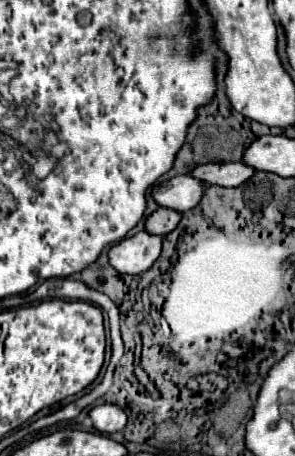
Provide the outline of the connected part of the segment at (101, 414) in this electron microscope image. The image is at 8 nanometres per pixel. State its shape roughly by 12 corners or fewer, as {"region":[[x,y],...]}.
{"region":[[116,405],[90,411],[98,433],[116,433],[126,427],[126,415]]}

